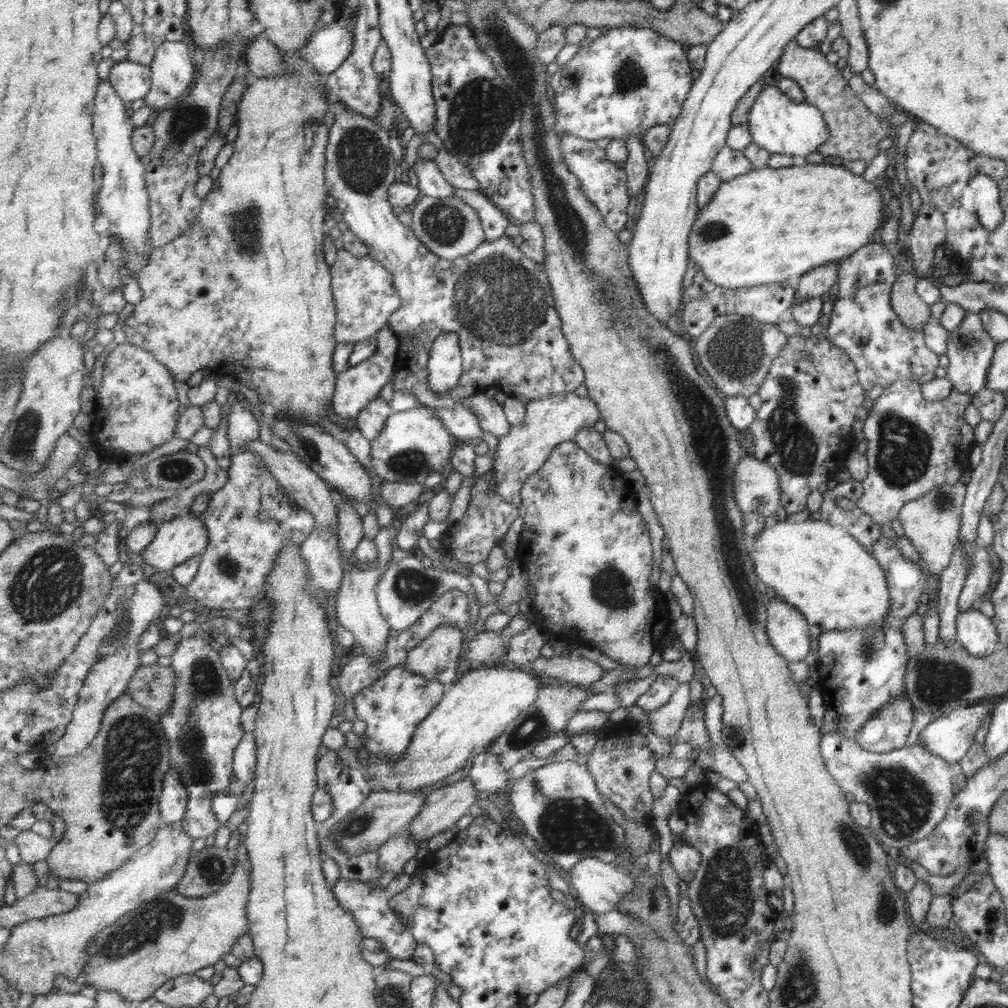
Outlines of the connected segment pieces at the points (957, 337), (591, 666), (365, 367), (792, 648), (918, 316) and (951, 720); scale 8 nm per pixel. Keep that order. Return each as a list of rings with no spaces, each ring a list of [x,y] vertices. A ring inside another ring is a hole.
[[[966,311],[954,331],[948,331],[946,352],[948,366],[945,368],[945,377],[952,384],[952,390],[961,391],[969,396],[984,387],[987,367],[993,358],[994,342],[983,330],[980,318],[974,312]]]
[[[557,654],[552,658],[539,655],[528,665],[541,676],[557,678],[560,682],[591,686],[601,682],[607,670],[584,657]]]
[[[381,348],[371,358],[340,372],[336,382],[334,411],[342,418],[356,419],[369,402],[379,398],[381,388],[395,376],[399,356],[385,358],[387,350]]]
[[[773,598],[765,605],[765,633],[771,646],[787,662],[803,660],[809,649],[814,647],[805,617],[781,599]]]
[[[909,272],[895,277],[889,304],[900,323],[911,330],[922,330],[930,316],[930,307],[914,291],[916,278]]]
[[[969,705],[949,714],[937,715],[918,734],[918,744],[948,765],[964,757],[974,732],[992,714],[994,705]]]

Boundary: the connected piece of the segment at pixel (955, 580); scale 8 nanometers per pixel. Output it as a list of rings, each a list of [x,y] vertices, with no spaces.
[[[957,541],[957,548],[949,560],[949,566],[938,575],[939,586],[936,597],[936,614],[938,619],[938,637],[941,640],[955,641],[955,622],[960,614],[957,609],[957,598],[961,594],[965,581],[965,556],[961,542]]]

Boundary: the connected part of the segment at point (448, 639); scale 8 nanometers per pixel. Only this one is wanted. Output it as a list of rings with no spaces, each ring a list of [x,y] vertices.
[[[441,626],[409,653],[405,668],[451,688],[459,672],[457,660],[463,650],[463,635],[457,626]]]

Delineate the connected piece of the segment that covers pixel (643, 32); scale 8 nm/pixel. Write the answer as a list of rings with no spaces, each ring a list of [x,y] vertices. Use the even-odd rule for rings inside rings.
[[[621,27],[600,35],[577,51],[570,61],[550,76],[558,135],[571,134],[589,141],[600,138],[643,140],[645,134],[655,125],[675,125],[684,113],[685,102],[694,86],[693,66],[687,49],[679,41],[669,39],[649,27]]]

